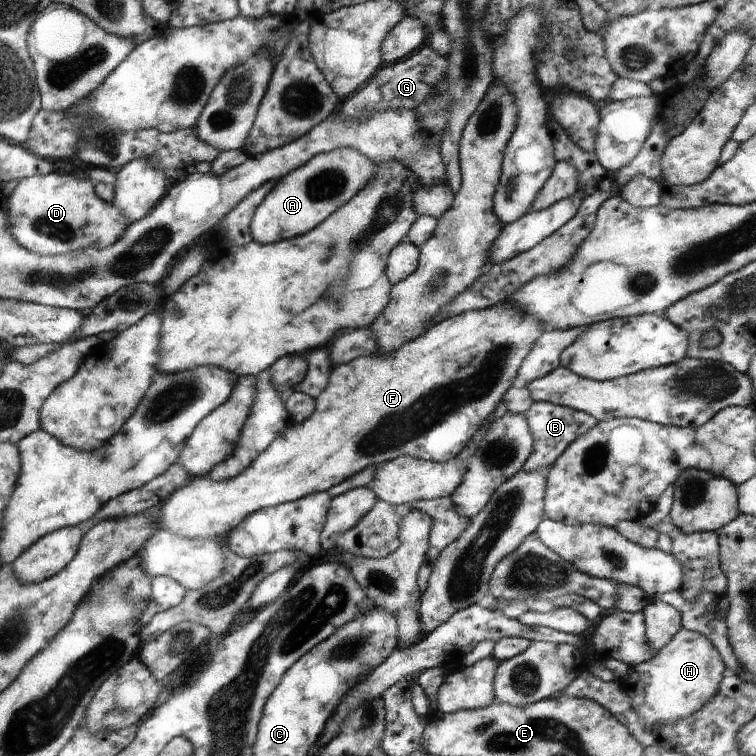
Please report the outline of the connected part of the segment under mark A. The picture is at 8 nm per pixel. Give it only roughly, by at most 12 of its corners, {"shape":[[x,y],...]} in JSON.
{"shape":[[354,148],[312,158],[257,205],[253,240],[316,228],[374,180]]}

